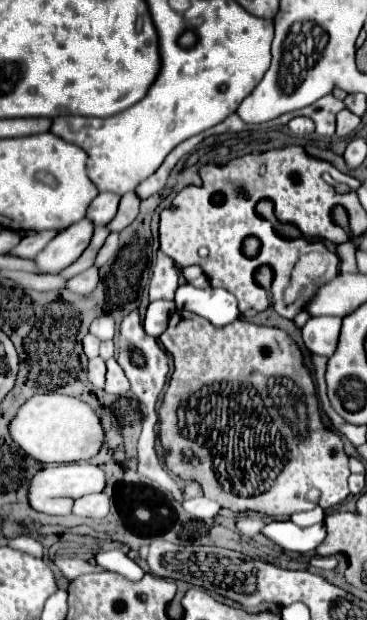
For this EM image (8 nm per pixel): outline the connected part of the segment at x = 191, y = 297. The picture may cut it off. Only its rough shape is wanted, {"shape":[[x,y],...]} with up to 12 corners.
{"shape":[[177,289],[175,305],[215,327],[241,315],[227,289]]}

